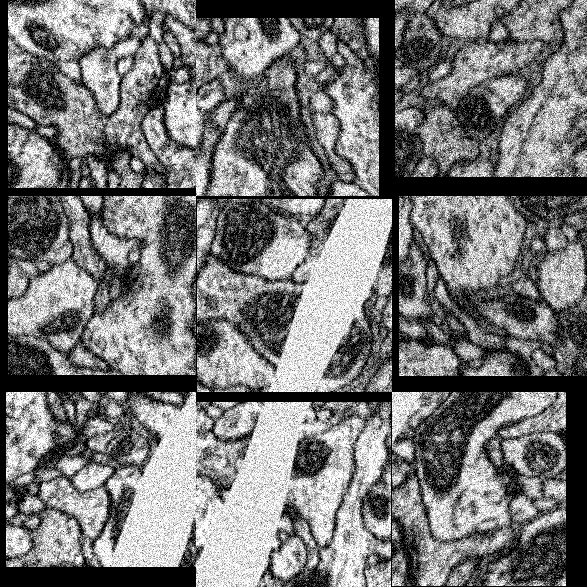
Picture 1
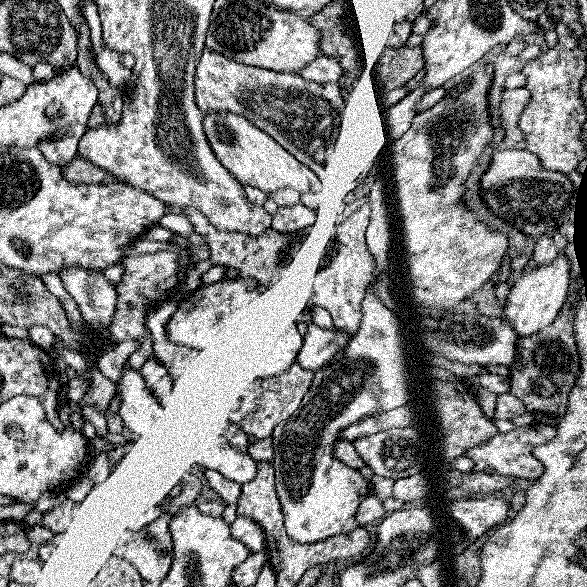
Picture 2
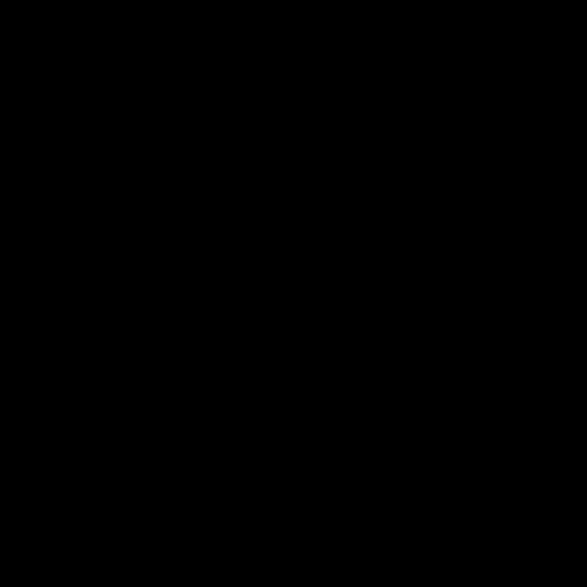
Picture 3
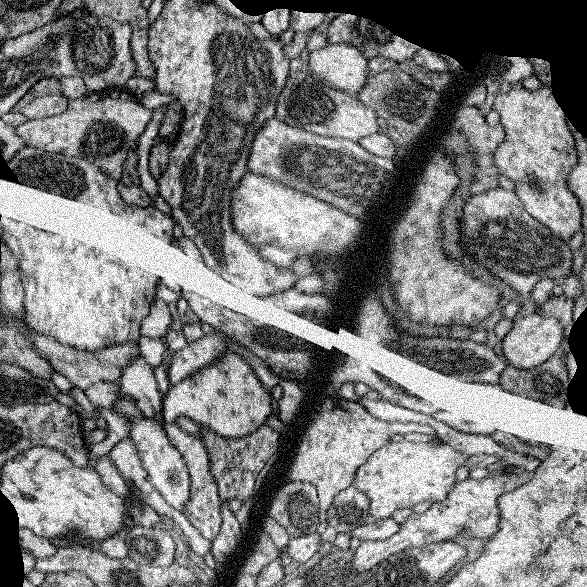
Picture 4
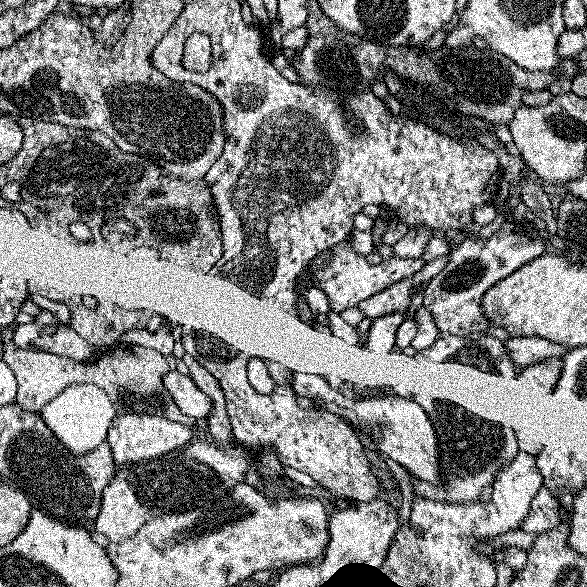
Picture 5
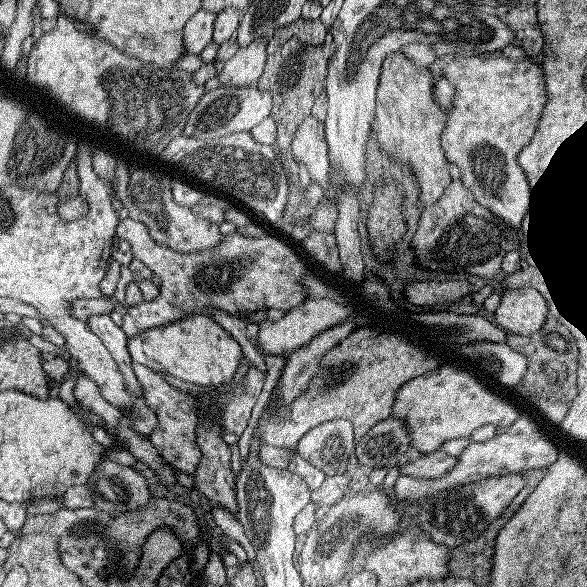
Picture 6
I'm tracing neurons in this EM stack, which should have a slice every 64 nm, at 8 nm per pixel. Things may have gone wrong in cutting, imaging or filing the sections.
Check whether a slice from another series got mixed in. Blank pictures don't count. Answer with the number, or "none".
5

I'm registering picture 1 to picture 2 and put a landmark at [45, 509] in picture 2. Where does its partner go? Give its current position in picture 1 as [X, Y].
[33, 482]

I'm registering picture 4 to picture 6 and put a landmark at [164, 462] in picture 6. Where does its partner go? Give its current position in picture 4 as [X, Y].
[187, 530]

